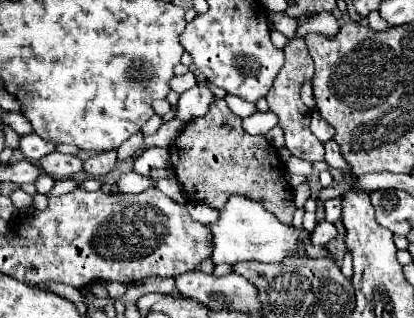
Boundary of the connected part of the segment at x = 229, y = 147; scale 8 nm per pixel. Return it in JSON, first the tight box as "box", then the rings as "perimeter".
{"box":[169,100,295,224],"perimeter":[[[217,100],[205,116],[187,122],[169,152],[171,166],[189,200],[221,210],[231,196],[239,194],[263,204],[281,222],[291,224],[295,204],[291,188],[279,180],[285,174],[285,166],[277,150],[265,136],[253,136],[241,130],[241,118],[229,110],[225,100]]]}

